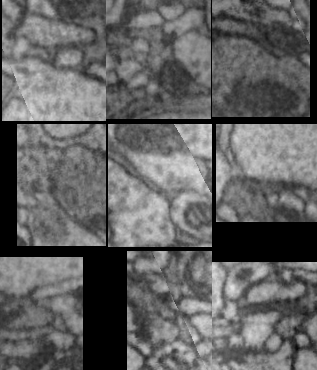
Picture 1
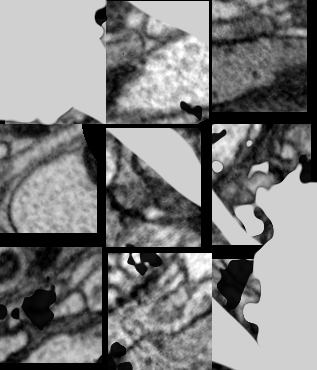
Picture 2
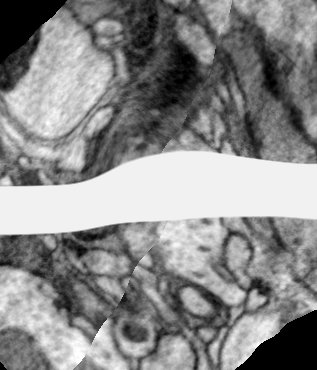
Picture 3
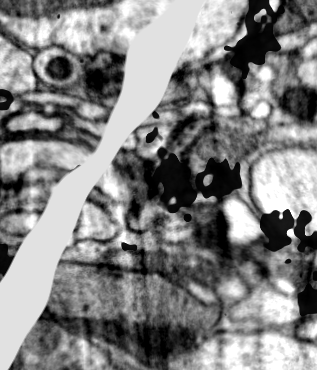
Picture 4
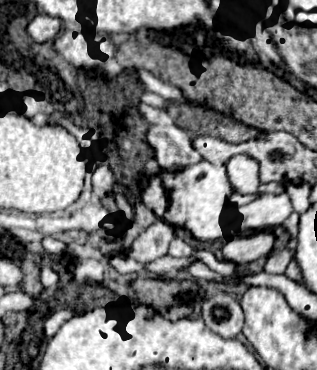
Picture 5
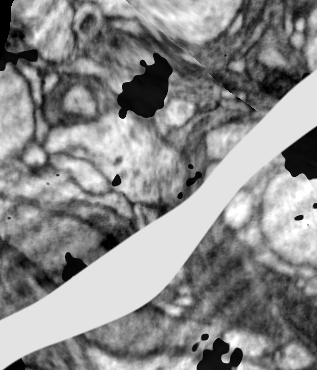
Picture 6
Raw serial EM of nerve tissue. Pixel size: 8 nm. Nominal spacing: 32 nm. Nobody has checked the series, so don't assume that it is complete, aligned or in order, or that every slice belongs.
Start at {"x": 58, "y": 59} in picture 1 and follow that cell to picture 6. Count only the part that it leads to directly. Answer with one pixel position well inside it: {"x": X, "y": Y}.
{"x": 295, "y": 358}

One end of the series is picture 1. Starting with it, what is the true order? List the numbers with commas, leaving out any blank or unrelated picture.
1, 4, 2, 5, 3, 6

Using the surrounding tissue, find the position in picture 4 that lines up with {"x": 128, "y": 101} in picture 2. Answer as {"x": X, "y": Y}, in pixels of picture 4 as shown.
{"x": 173, "y": 363}

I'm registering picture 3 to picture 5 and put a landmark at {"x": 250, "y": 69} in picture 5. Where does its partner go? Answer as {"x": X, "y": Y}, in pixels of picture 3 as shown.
{"x": 301, "y": 135}

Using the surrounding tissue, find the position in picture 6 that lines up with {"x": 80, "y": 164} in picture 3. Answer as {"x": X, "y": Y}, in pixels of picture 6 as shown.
{"x": 210, "y": 137}

